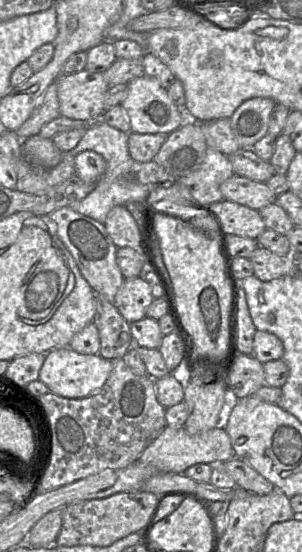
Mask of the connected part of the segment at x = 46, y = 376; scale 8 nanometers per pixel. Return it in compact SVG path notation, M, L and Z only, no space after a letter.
M69 347L52 349L46 353L39 372L39 380L52 392L64 398L85 398L98 391L105 384L112 370L110 360L99 354L80 354Z

